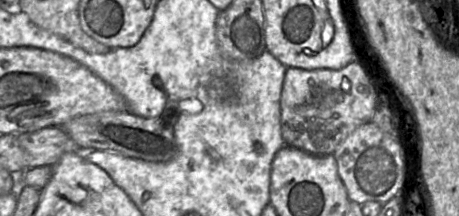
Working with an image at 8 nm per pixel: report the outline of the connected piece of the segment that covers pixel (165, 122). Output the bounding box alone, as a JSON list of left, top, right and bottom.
[59,111,178,162]

